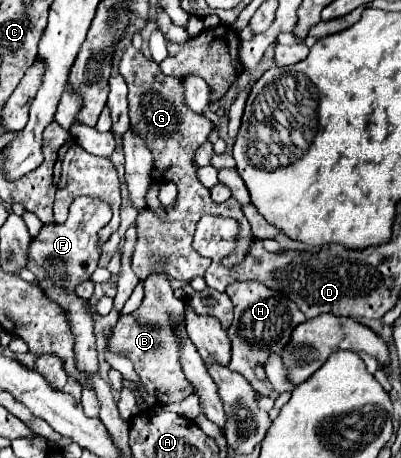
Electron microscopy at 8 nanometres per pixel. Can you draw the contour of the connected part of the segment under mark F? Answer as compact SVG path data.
M78 197L70 205L68 221L64 225L58 225L58 223L44 225L40 235L30 243L30 255L28 255L28 269L36 275L44 293L50 299L54 299L70 319L70 327L76 339L76 345L74 345L76 363L78 363L78 369L86 373L98 373L96 335L94 335L94 323L92 323L92 309L88 307L88 301L76 297L74 287L78 283L88 281L88 277L94 273L96 263L100 259L100 253L96 249L98 231L106 227L110 219L112 219L112 207L106 201L98 197Z

